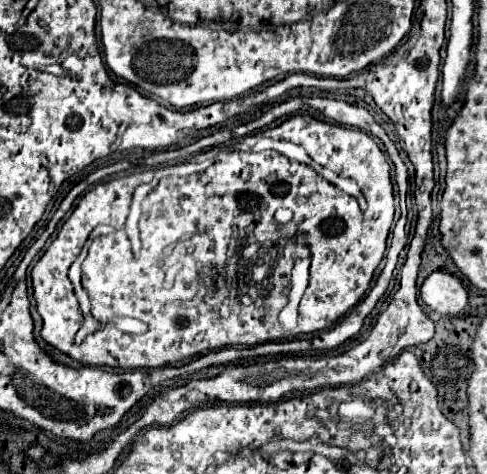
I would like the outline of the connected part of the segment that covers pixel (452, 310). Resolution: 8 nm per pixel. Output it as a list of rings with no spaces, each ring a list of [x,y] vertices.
[[[431,272],[421,284],[421,300],[443,316],[455,316],[467,306],[467,290],[449,272]]]

